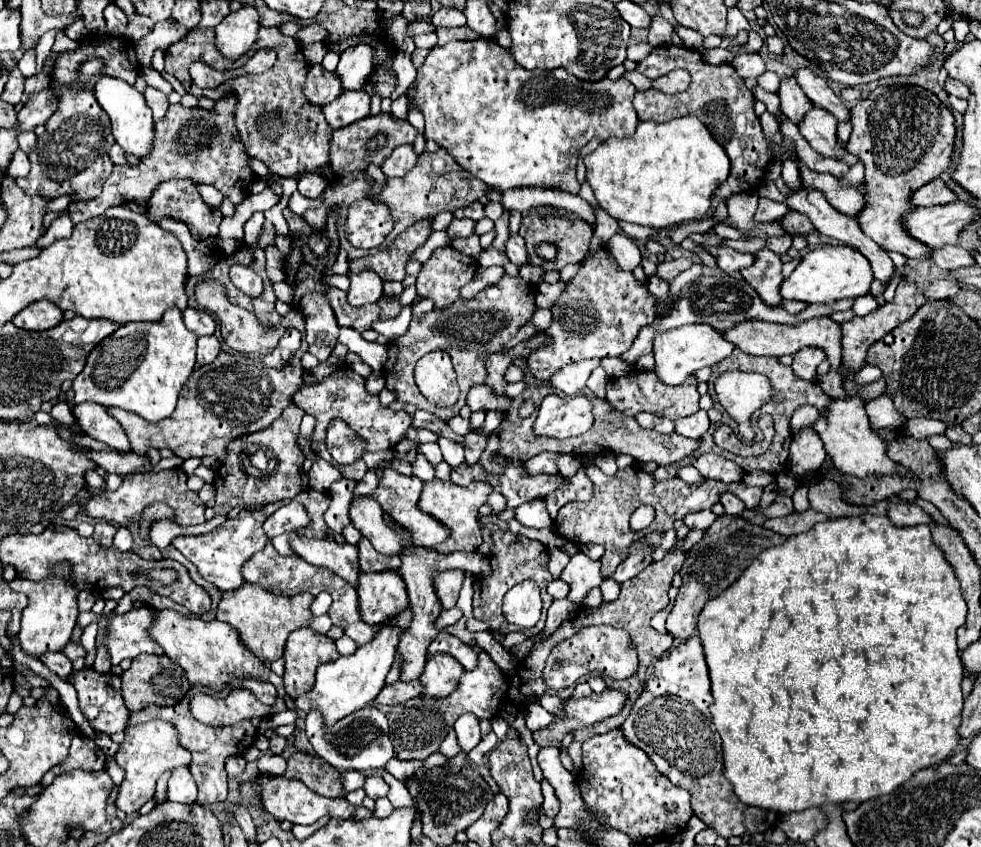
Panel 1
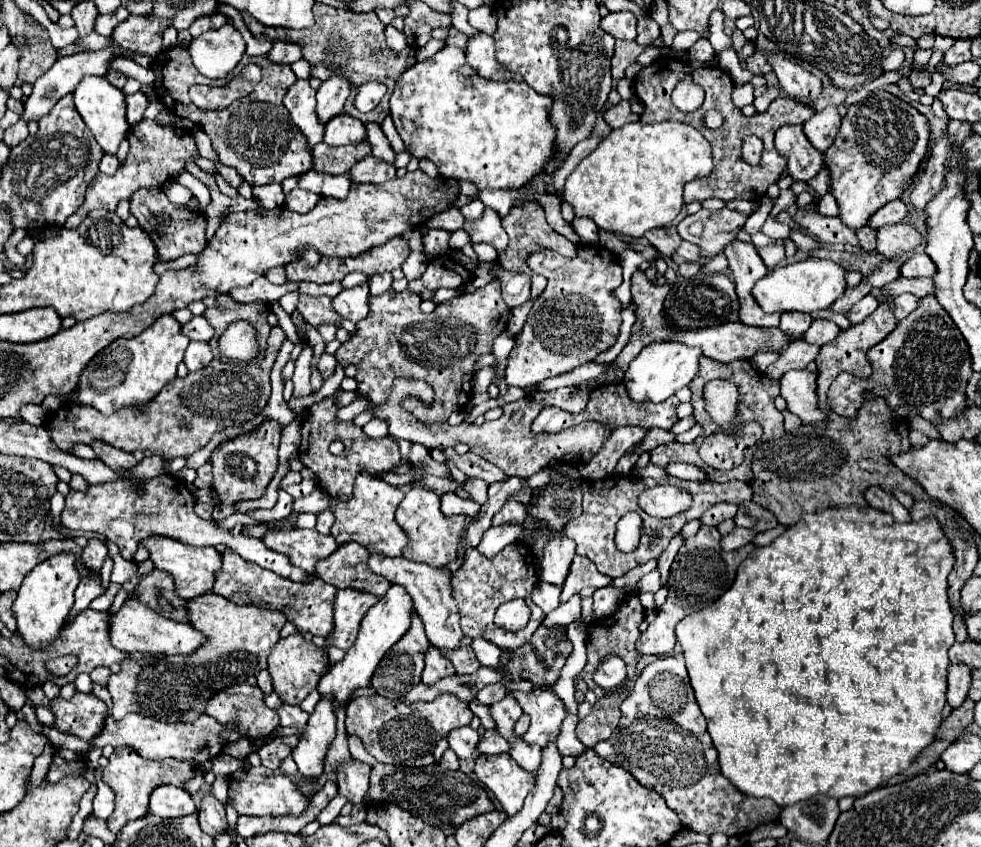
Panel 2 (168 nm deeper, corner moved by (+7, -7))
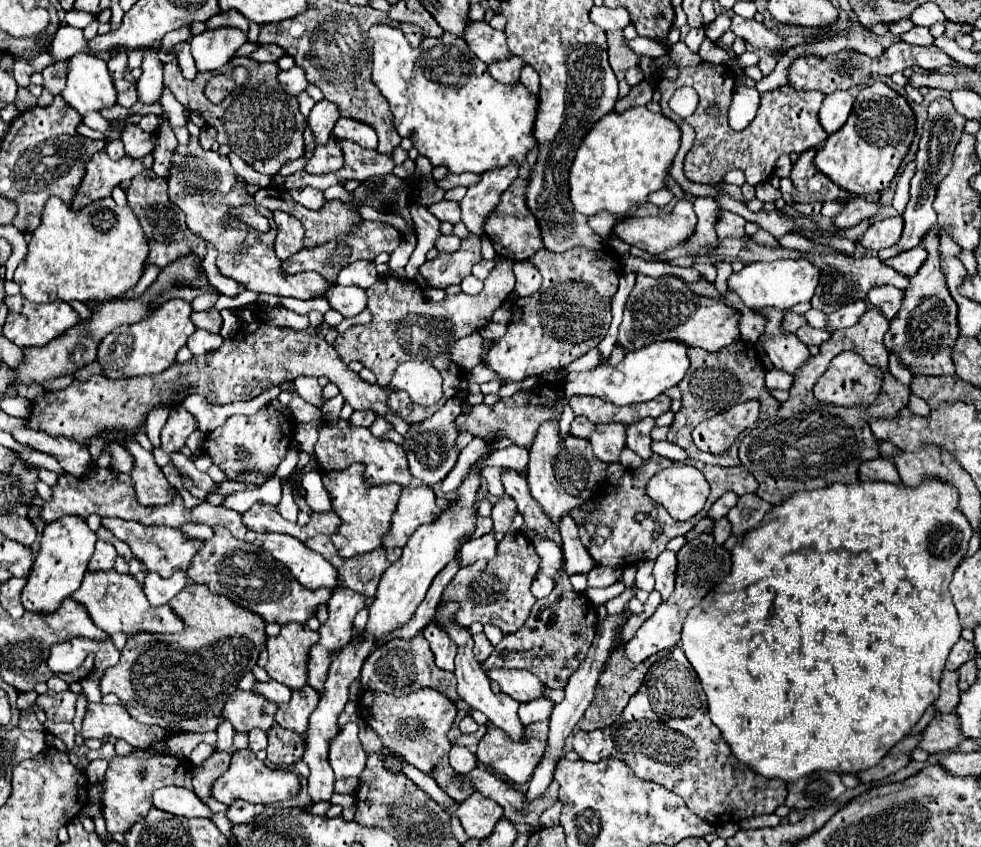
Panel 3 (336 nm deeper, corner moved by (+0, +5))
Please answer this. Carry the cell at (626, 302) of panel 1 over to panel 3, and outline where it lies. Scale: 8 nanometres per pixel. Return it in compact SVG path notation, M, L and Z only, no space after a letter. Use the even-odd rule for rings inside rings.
M577 246L563 254L555 254L541 248L533 258L529 258L529 262L535 264L537 270L541 272L543 284L539 292L525 298L519 296L513 302L513 316L511 316L511 322L507 324L505 334L487 348L487 354L481 360L489 370L493 370L505 382L521 382L527 376L535 376L535 374L543 374L543 372L551 372L567 366L569 362L577 360L579 356L587 354L593 346L597 346L611 324L609 300L617 292L619 264L617 262L609 264L607 252L589 252Z

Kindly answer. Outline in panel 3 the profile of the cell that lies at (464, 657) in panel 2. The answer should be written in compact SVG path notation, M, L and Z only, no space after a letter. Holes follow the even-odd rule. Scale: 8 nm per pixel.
M481 632L481 634L475 634L475 636L473 636L473 642L475 642L475 646L473 646L475 658L477 658L479 662L485 662L485 658L489 658L491 652L493 652L491 642L487 640L487 636L485 636L483 632Z

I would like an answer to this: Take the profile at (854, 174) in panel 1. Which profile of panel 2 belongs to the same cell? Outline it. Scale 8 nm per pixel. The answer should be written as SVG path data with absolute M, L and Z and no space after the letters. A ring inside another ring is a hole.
M824 194L818 202L818 212L824 214L824 216L836 216L838 214L838 204L836 204L836 198L832 194Z

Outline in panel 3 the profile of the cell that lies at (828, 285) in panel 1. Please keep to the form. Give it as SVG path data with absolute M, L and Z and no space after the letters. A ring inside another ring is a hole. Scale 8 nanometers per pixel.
M775 260L775 262L755 262L745 264L743 270L733 272L727 280L727 290L735 292L741 302L751 312L761 312L765 308L791 308L799 302L809 302L815 294L819 282L819 270L805 260Z

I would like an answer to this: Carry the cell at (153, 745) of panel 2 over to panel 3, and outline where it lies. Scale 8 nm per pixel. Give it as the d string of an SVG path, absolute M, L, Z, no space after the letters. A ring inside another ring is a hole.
M103 702L87 704L81 736L103 738L105 734L121 738L135 748L147 748L153 742L171 736L171 732L165 732L159 726L139 724L121 706L107 706Z

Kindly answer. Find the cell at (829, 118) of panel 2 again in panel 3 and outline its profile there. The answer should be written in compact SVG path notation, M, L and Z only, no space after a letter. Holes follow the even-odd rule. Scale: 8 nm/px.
M835 92L825 96L819 110L819 120L827 134L837 132L847 122L853 108L853 100L855 98L849 92Z

